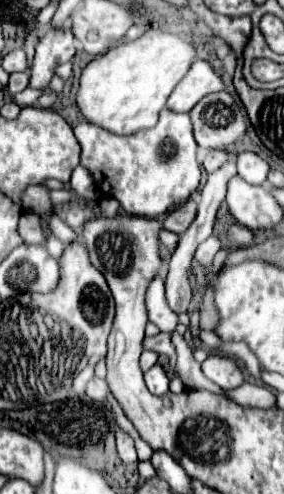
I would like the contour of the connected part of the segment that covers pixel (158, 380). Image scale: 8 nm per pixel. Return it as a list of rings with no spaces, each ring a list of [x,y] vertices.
[[[155,364],[149,372],[145,372],[145,384],[147,384],[151,394],[163,396],[169,392],[169,378],[167,378],[161,364]]]

